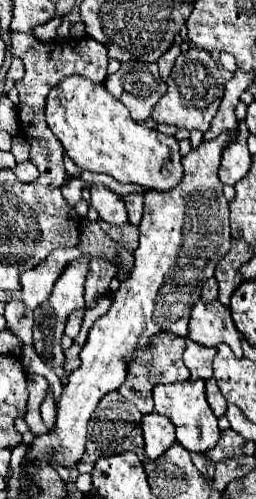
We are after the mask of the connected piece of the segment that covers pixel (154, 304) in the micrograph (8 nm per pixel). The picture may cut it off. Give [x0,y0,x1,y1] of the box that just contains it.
[26,133,232,467]

